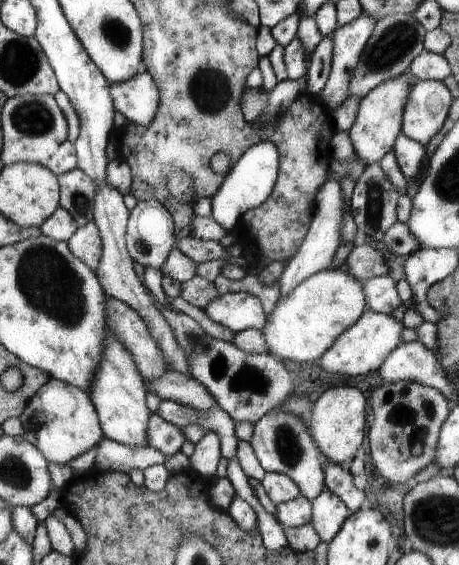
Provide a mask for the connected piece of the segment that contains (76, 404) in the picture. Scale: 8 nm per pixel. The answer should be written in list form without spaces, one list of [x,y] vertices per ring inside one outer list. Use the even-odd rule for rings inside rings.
[[[49,380],[39,392],[27,402],[25,410],[19,416],[23,426],[23,438],[37,446],[49,464],[69,464],[77,456],[93,450],[101,438],[105,438],[99,422],[97,408],[87,392],[65,384],[61,380]]]

